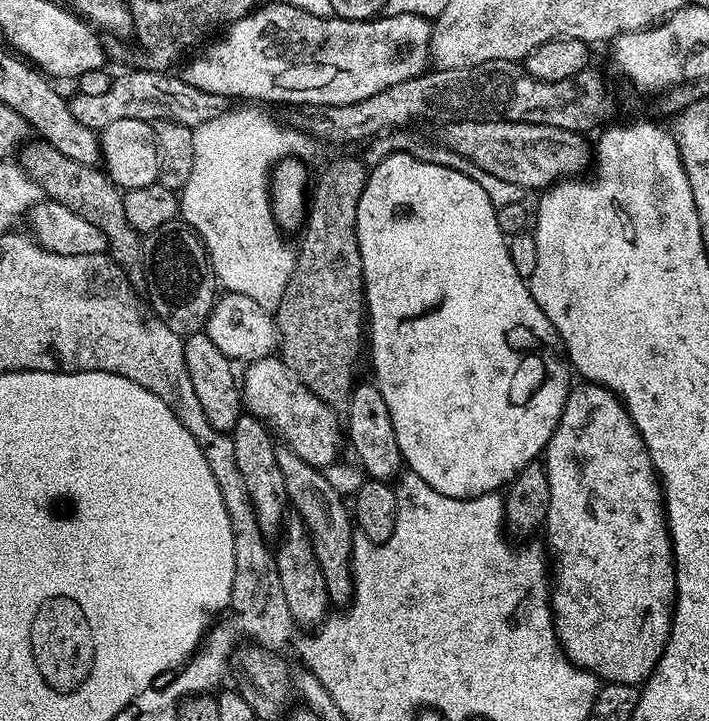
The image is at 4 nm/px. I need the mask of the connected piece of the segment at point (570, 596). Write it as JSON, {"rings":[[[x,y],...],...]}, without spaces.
{"rings":[[[580,382],[580,385],[578,385],[578,386],[577,386],[577,388],[576,388],[576,385],[575,385],[575,387],[573,387],[573,388],[572,388],[572,389],[571,389],[571,391],[569,391],[569,393],[568,393],[568,397],[567,397],[567,398],[566,398],[566,406],[565,406],[565,407],[564,407],[564,409],[563,409],[563,410],[562,410],[562,414],[561,414],[561,415],[560,415],[560,421],[559,421],[559,422],[558,422],[558,426],[557,426],[557,427],[556,427],[556,429],[555,429],[555,430],[554,430],[554,434],[553,434],[553,435],[552,435],[552,437],[551,437],[551,438],[550,438],[550,442],[549,442],[549,443],[548,443],[548,446],[547,446],[547,449],[546,449],[546,457],[547,457],[547,456],[548,456],[548,460],[547,460],[547,459],[546,459],[546,467],[547,467],[547,470],[548,470],[548,477],[549,477],[549,478],[550,478],[550,510],[549,510],[549,511],[548,511],[548,518],[547,518],[547,521],[546,521],[546,529],[547,529],[547,528],[548,528],[548,544],[549,544],[549,545],[548,545],[548,544],[547,544],[547,547],[548,547],[548,548],[549,548],[549,549],[550,549],[550,552],[551,552],[551,548],[550,548],[550,547],[552,547],[552,552],[553,552],[553,554],[554,554],[554,555],[556,555],[556,568],[555,568],[555,564],[554,564],[554,593],[553,593],[553,607],[554,607],[554,614],[555,614],[555,617],[556,617],[556,620],[557,620],[557,623],[558,623],[558,625],[557,625],[557,635],[558,635],[558,636],[560,636],[560,638],[561,638],[561,643],[562,643],[562,646],[563,646],[563,648],[564,648],[564,650],[565,650],[565,651],[566,651],[566,652],[567,652],[567,653],[568,653],[568,657],[569,657],[569,659],[572,659],[572,660],[573,660],[573,661],[574,661],[574,662],[575,662],[575,663],[578,663],[578,664],[579,664],[579,665],[580,665],[580,666],[581,666],[581,667],[583,667],[583,668],[587,668],[587,669],[589,669],[589,670],[591,670],[591,671],[592,671],[592,672],[593,672],[593,673],[595,673],[595,675],[596,675],[596,676],[597,676],[597,677],[599,677],[599,679],[600,679],[600,680],[601,680],[601,681],[604,681],[604,682],[607,682],[607,683],[609,683],[609,684],[634,684],[634,685],[637,685],[637,686],[640,686],[640,685],[643,685],[643,683],[644,683],[644,681],[645,681],[645,680],[647,680],[647,679],[648,679],[648,677],[649,677],[649,676],[651,676],[651,674],[652,674],[652,671],[653,671],[653,670],[654,670],[654,669],[656,669],[656,667],[657,667],[657,666],[658,666],[658,662],[659,662],[659,661],[660,661],[660,659],[661,659],[661,658],[662,658],[662,654],[663,654],[663,653],[664,653],[664,647],[665,647],[665,646],[666,646],[666,645],[667,645],[667,644],[668,644],[668,636],[669,636],[669,634],[670,634],[670,633],[672,633],[672,610],[673,610],[673,607],[674,607],[674,601],[675,601],[675,599],[676,599],[676,575],[675,575],[675,565],[674,565],[674,564],[673,564],[673,563],[672,563],[672,555],[671,555],[671,545],[670,545],[670,541],[669,541],[669,538],[668,538],[668,536],[667,536],[667,529],[666,529],[666,517],[665,517],[665,515],[664,515],[664,513],[663,513],[663,511],[662,511],[662,490],[661,490],[661,488],[660,488],[660,486],[659,486],[659,485],[658,485],[658,480],[657,480],[657,477],[656,477],[656,476],[655,476],[655,475],[654,475],[654,469],[653,469],[653,467],[652,467],[652,462],[651,462],[651,460],[649,460],[649,459],[648,459],[648,452],[647,452],[647,451],[645,451],[645,449],[644,449],[644,444],[643,444],[643,441],[642,441],[642,440],[641,440],[641,439],[640,439],[640,436],[639,436],[639,433],[638,433],[638,432],[637,432],[637,431],[636,431],[636,428],[635,428],[635,427],[633,427],[633,425],[632,425],[632,424],[631,424],[631,417],[630,417],[630,416],[628,416],[628,414],[627,414],[627,409],[626,409],[626,408],[624,408],[624,406],[623,406],[623,405],[622,405],[622,404],[621,404],[621,403],[620,403],[620,402],[619,402],[619,401],[618,401],[618,400],[617,400],[617,399],[616,399],[616,398],[615,398],[615,397],[614,397],[614,396],[613,396],[613,395],[612,395],[612,394],[611,394],[611,393],[610,393],[610,392],[608,392],[608,390],[607,390],[607,389],[602,389],[602,388],[600,388],[600,386],[599,386],[599,385],[593,385],[593,384],[590,384],[590,383],[587,383],[587,382]]]}

